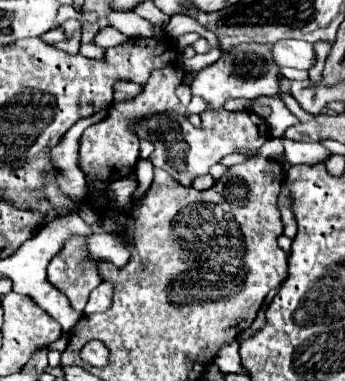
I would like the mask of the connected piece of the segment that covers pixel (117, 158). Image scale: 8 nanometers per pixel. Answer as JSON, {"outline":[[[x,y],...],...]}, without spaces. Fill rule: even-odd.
{"outline":[[[166,67],[166,69],[152,71],[148,83],[142,89],[142,95],[138,95],[132,101],[118,103],[118,111],[114,111],[114,119],[102,119],[100,123],[90,125],[80,137],[78,165],[80,165],[82,173],[86,173],[92,179],[106,181],[106,183],[110,183],[112,179],[128,177],[140,159],[138,135],[132,131],[134,123],[140,123],[140,119],[146,119],[148,115],[178,109],[180,101],[174,95],[174,87],[178,87],[182,79],[184,79],[184,73],[180,71],[180,67],[176,67],[176,69]]]}

